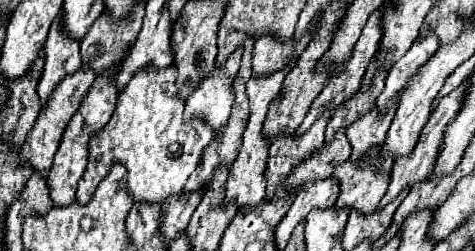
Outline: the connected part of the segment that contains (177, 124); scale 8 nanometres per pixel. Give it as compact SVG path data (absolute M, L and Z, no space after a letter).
M171 66L167 70L147 68L147 70L139 72L131 80L131 84L119 92L115 112L113 112L111 120L107 122L107 126L101 132L97 132L89 142L89 164L87 164L83 178L79 180L77 204L87 204L91 200L95 188L99 186L99 182L109 174L113 164L119 164L119 162L127 168L127 190L129 190L129 196L133 198L133 202L149 202L149 204L159 202L161 204L169 196L181 194L189 174L201 164L203 152L213 140L213 132L209 132L209 128L205 128L205 124L201 124L201 120L191 120L189 124L185 124L183 108L185 108L185 104L179 100L177 88L175 88L175 66Z

